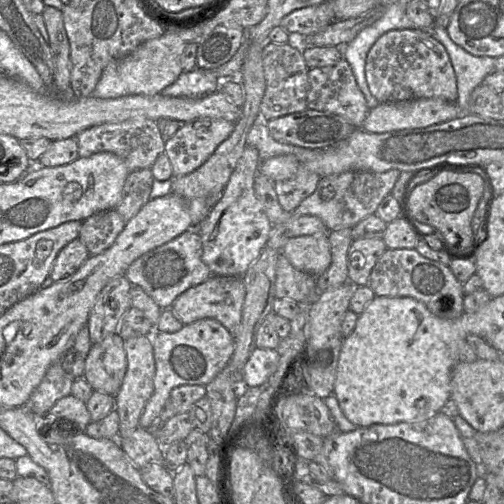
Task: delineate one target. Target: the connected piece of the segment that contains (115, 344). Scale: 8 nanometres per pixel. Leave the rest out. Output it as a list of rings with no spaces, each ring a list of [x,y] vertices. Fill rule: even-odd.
[[[115,332],[92,344],[85,357],[83,377],[93,391],[114,397],[118,393],[127,370],[124,341]]]

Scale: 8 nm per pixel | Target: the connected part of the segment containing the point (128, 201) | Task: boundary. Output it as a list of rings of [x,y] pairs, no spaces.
[[[150,168],[139,169],[128,175],[121,201],[114,208],[126,222],[150,200],[153,181]]]

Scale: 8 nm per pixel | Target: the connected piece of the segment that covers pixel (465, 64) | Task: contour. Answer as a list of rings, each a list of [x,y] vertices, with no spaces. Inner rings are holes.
[[[433,26],[429,33],[446,49],[457,81],[456,105],[462,113],[469,112],[469,98],[473,90],[482,84],[484,78],[495,70],[496,58],[474,56],[455,44],[446,29]]]

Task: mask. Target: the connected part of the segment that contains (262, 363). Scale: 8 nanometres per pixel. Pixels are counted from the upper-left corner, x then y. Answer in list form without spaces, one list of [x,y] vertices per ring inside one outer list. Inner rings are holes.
[[[255,347],[243,368],[242,386],[254,387],[263,384],[276,371],[278,363],[277,350]]]

